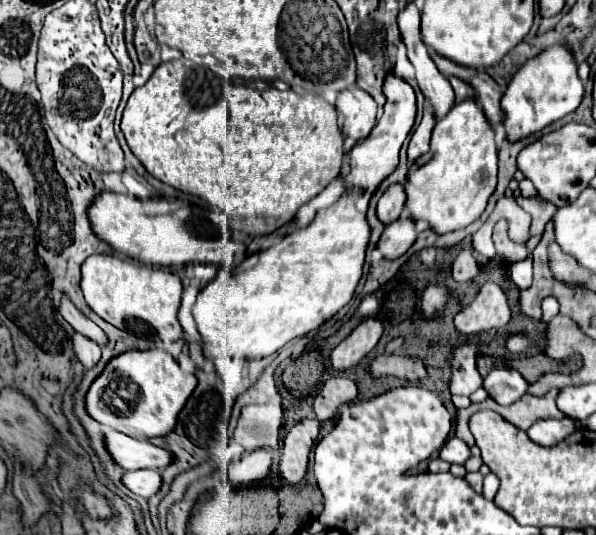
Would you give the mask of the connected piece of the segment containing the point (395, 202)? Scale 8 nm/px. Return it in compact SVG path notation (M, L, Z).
M380 199L376 215L384 225L388 225L402 217L402 209L404 209L404 199Z

